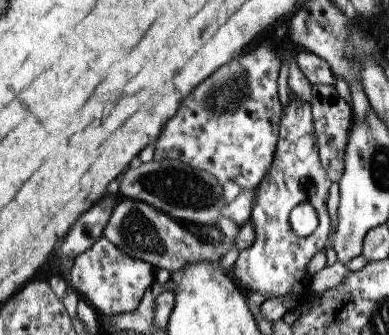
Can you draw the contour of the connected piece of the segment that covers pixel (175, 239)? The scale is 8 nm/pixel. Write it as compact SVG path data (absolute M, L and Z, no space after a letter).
M129 198L122 200L112 210L111 216L107 220L107 226L103 228L103 235L106 240L117 246L123 254L129 254L133 258L149 262L155 268L168 269L173 274L185 267L187 263L218 262L233 247L243 250L251 247L256 240L255 227L248 220L239 230L235 243L224 236L216 244L214 242L202 242L191 231L177 223L176 218L172 218L150 204Z

